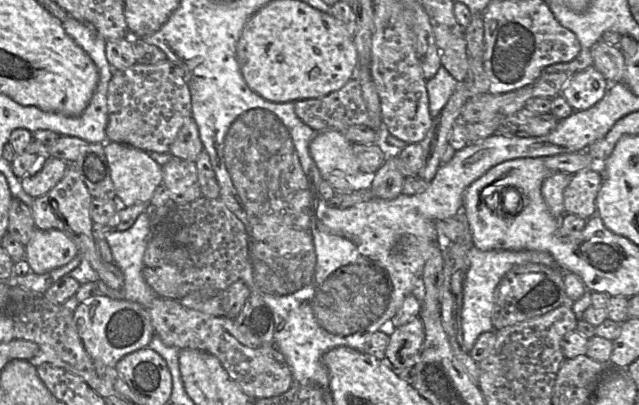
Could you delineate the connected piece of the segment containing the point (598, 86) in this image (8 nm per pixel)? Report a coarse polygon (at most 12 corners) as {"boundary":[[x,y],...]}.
{"boundary":[[592,65],[560,95],[574,111],[601,100],[608,80]]}

